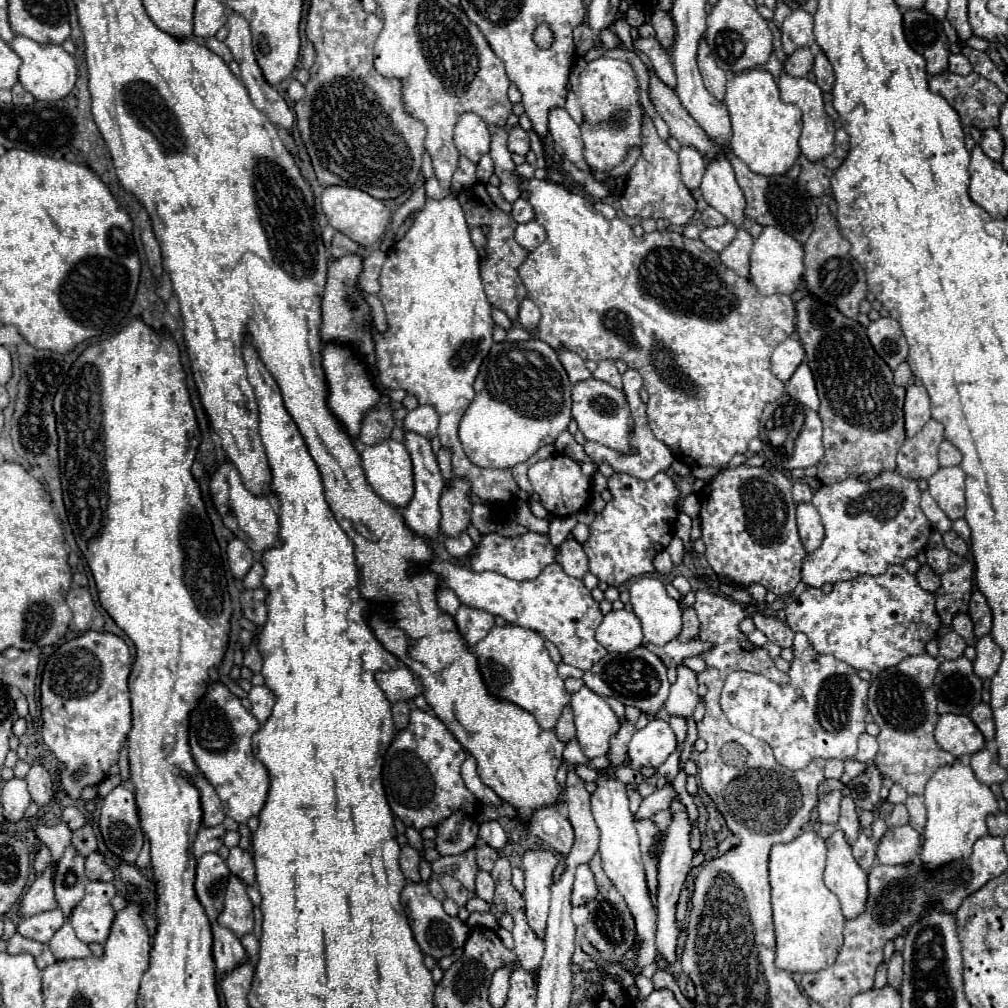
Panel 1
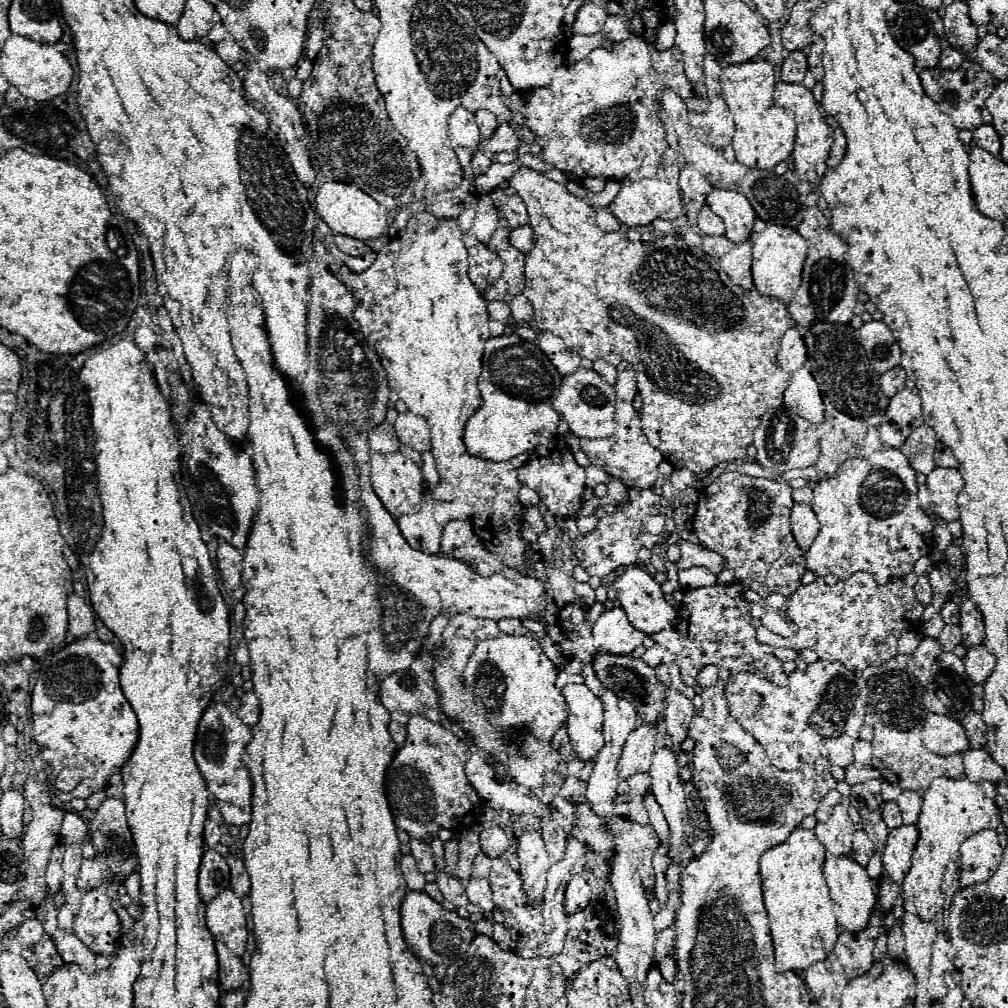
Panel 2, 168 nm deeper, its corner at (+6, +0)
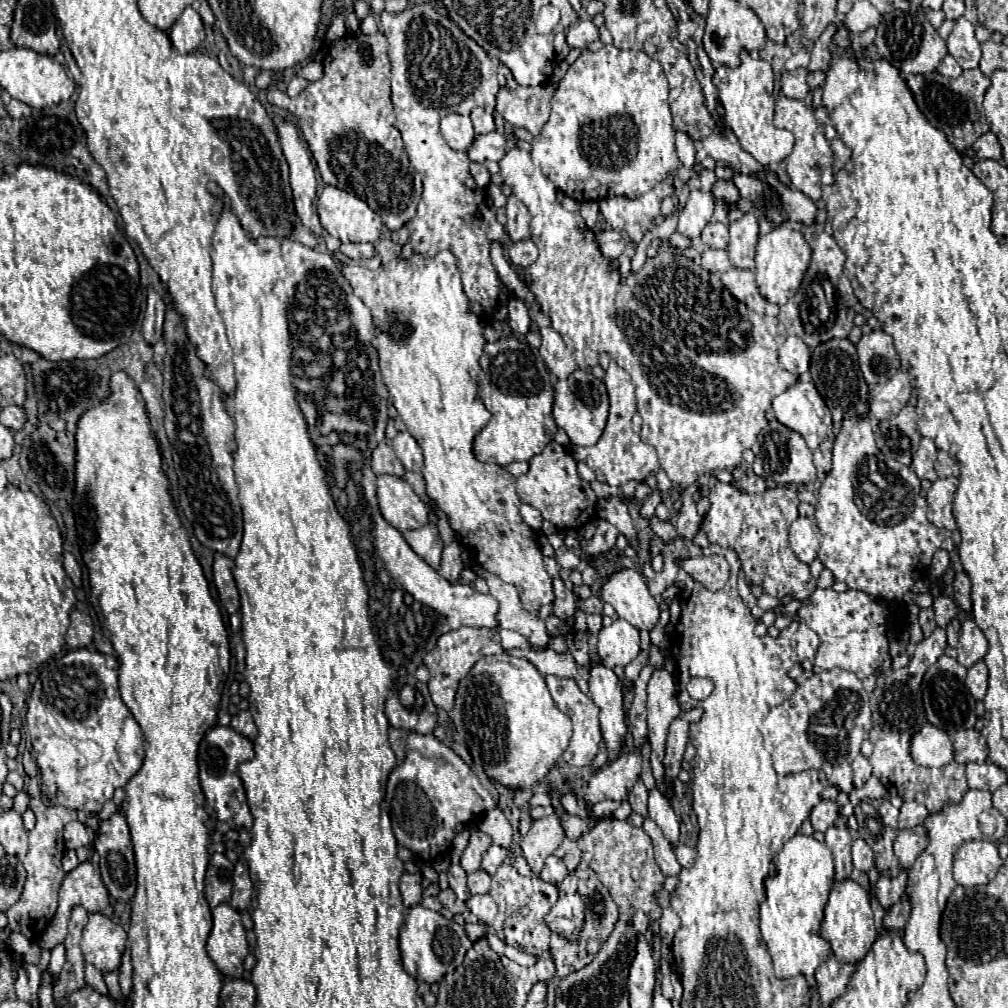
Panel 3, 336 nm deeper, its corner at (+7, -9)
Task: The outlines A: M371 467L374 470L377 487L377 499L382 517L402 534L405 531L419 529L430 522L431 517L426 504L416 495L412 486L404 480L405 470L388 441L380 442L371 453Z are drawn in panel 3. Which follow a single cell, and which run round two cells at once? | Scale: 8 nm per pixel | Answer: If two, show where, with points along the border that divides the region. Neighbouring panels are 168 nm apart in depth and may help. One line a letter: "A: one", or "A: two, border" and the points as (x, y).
A: two, border (377, 476), (380, 474), (391, 474), (398, 478), (403, 478)

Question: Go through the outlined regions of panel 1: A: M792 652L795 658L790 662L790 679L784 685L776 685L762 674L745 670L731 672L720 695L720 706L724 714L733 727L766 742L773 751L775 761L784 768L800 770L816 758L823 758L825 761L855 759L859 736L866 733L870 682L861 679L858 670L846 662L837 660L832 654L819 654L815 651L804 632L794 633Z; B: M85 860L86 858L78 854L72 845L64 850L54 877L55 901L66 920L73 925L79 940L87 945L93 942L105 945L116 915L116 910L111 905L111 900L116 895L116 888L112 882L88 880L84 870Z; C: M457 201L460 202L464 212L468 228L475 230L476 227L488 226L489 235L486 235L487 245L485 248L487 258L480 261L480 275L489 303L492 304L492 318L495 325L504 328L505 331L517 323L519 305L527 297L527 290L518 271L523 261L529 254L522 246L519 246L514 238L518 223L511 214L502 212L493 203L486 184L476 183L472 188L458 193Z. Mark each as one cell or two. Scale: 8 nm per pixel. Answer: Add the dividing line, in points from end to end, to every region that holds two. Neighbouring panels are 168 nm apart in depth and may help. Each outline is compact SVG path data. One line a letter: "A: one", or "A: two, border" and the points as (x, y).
A: one
B: two, border (90, 881), (85, 885), (83, 896), (67, 920)
C: two, border (492, 309), (494, 307), (501, 309), (515, 323)

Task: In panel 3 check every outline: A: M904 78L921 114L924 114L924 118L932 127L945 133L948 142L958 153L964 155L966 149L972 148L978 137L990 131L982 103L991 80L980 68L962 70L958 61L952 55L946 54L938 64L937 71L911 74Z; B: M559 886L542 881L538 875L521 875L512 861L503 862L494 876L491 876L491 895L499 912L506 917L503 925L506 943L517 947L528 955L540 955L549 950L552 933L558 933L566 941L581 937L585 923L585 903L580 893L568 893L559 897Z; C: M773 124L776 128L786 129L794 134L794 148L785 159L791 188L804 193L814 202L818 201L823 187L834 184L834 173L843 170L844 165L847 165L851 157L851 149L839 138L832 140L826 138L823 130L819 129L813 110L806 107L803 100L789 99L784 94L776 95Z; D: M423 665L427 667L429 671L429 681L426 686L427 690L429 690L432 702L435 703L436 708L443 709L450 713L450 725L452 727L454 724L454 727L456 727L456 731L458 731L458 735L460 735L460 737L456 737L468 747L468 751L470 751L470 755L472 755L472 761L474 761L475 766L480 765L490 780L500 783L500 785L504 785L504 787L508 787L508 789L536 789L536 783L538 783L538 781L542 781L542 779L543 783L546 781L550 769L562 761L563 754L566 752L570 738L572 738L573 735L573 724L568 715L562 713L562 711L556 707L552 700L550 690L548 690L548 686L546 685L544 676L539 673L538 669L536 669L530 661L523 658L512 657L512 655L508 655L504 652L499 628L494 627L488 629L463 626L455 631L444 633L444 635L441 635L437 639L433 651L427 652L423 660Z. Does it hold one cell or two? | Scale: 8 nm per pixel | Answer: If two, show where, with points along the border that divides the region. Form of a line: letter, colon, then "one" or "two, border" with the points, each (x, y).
A: two, border (937, 69), (940, 73), (953, 77), (958, 76), (963, 70)
B: two, border (558, 898), (544, 918), (544, 922), (551, 933)
C: two, border (829, 140), (832, 152), (832, 170), (834, 172)
D: two, border (503, 651), (481, 657), (459, 680), (450, 712)

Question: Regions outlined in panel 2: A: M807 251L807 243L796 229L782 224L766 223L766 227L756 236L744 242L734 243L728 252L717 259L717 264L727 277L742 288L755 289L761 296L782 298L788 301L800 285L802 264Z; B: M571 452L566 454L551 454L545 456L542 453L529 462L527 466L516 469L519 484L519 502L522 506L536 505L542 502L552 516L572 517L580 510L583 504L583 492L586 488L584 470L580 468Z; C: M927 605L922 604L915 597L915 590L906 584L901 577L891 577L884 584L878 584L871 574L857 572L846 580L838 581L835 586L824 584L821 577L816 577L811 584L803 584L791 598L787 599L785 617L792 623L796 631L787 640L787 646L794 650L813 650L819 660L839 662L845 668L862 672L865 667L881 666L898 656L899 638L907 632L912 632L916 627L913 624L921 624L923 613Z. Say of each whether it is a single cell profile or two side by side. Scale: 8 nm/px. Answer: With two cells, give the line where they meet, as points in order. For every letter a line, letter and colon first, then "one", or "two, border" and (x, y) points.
A: two, border (751, 238), (749, 274), (752, 286)
B: two, border (521, 485), (527, 485), (536, 494), (539, 501)
C: one

